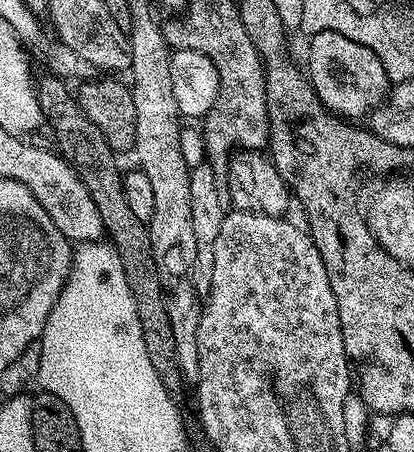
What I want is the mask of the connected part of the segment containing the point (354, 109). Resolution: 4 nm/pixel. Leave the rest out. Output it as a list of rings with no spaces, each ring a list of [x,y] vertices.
[[[332,31],[312,35],[309,42],[305,71],[315,87],[316,99],[323,102],[328,112],[359,121],[384,104],[389,95],[389,80],[385,65],[381,65],[381,57],[377,57],[373,49]]]

